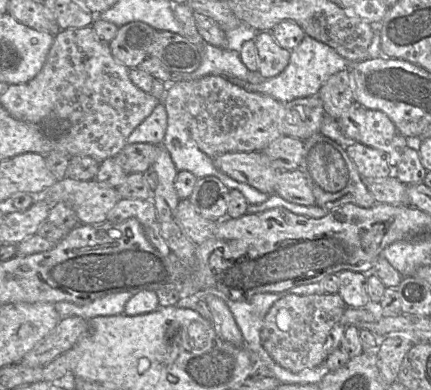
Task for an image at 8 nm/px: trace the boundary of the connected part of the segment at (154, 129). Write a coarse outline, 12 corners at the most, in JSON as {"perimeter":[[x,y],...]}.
{"perimeter":[[165,106],[152,113],[128,136],[126,143],[162,145],[167,129]]}

